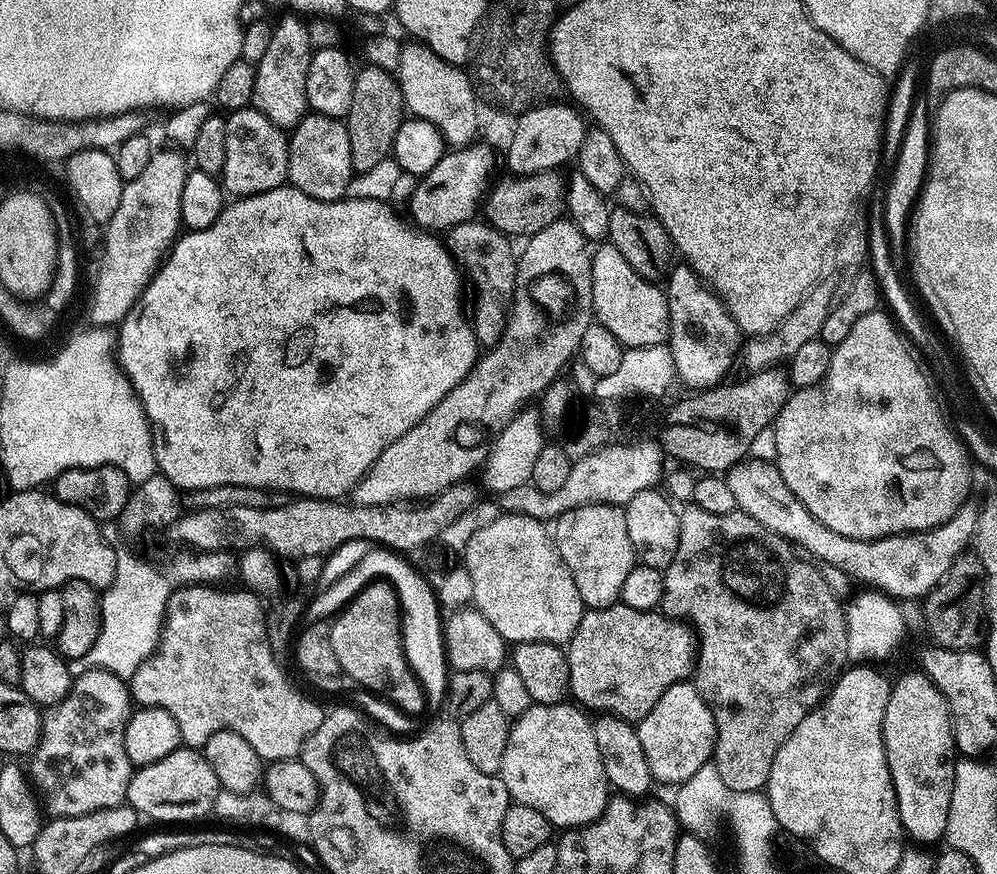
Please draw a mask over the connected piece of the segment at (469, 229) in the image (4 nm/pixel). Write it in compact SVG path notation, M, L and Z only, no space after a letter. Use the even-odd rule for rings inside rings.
M473 218L447 229L446 247L453 260L462 269L463 275L472 279L476 287L476 309L471 309L470 319L476 335L476 343L487 350L502 338L506 330L508 313L512 307L512 295L516 285L517 249L512 249L513 241L499 232L493 224L480 218Z

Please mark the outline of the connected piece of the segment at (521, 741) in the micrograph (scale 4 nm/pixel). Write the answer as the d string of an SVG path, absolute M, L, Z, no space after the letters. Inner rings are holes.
M572 702L532 703L523 714L515 717L508 729L506 754L502 754L498 775L515 803L538 810L538 814L542 814L542 818L551 822L556 830L593 824L606 810L610 799L610 785L602 766L602 754L598 754L598 742L594 742L592 720L583 707Z

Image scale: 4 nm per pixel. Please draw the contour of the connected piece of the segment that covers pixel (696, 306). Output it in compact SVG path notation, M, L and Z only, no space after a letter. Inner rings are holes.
M687 264L673 267L663 285L668 297L668 339L679 383L689 384L689 389L714 388L738 360L742 352L742 333L724 306L724 301L707 287L700 275Z

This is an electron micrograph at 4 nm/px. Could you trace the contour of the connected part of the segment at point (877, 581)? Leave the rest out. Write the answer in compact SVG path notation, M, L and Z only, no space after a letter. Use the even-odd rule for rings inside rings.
M745 458L728 469L726 479L739 511L766 526L766 530L787 540L813 561L821 565L829 564L861 580L869 589L879 590L891 598L901 596L904 600L912 600L915 596L927 596L934 585L948 573L956 558L969 551L980 521L981 509L975 508L972 502L966 502L945 524L928 528L925 532L905 532L903 536L887 536L881 540L855 540L818 522L818 518L814 518L814 514L802 506L790 486L786 486L782 474L771 460Z

